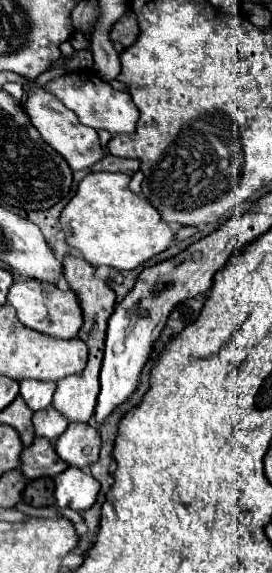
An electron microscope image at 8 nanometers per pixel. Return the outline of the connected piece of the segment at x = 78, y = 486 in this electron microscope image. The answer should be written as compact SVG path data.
M65 469L55 477L55 505L87 511L99 493L99 481L79 469Z

